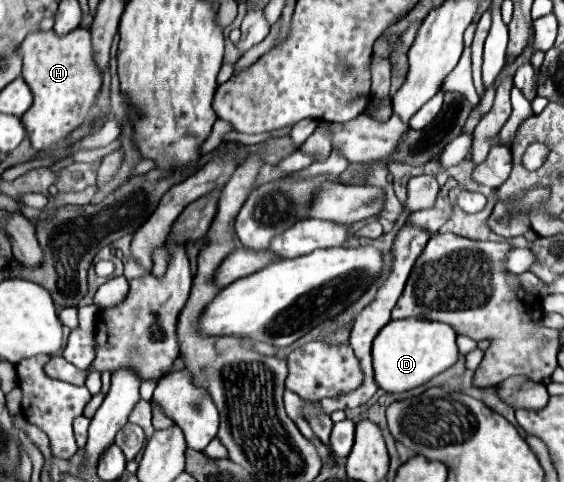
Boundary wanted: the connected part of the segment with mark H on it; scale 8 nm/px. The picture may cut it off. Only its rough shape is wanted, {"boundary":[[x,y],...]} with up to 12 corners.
{"boundary":[[90,32],[20,44],[34,150],[90,118],[102,86]]}

